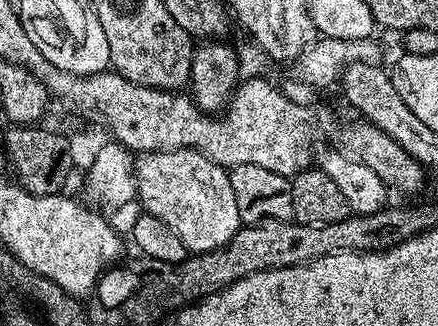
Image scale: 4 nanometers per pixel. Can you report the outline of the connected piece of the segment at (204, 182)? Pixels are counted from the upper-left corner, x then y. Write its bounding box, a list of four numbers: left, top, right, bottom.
[134,148,242,253]

